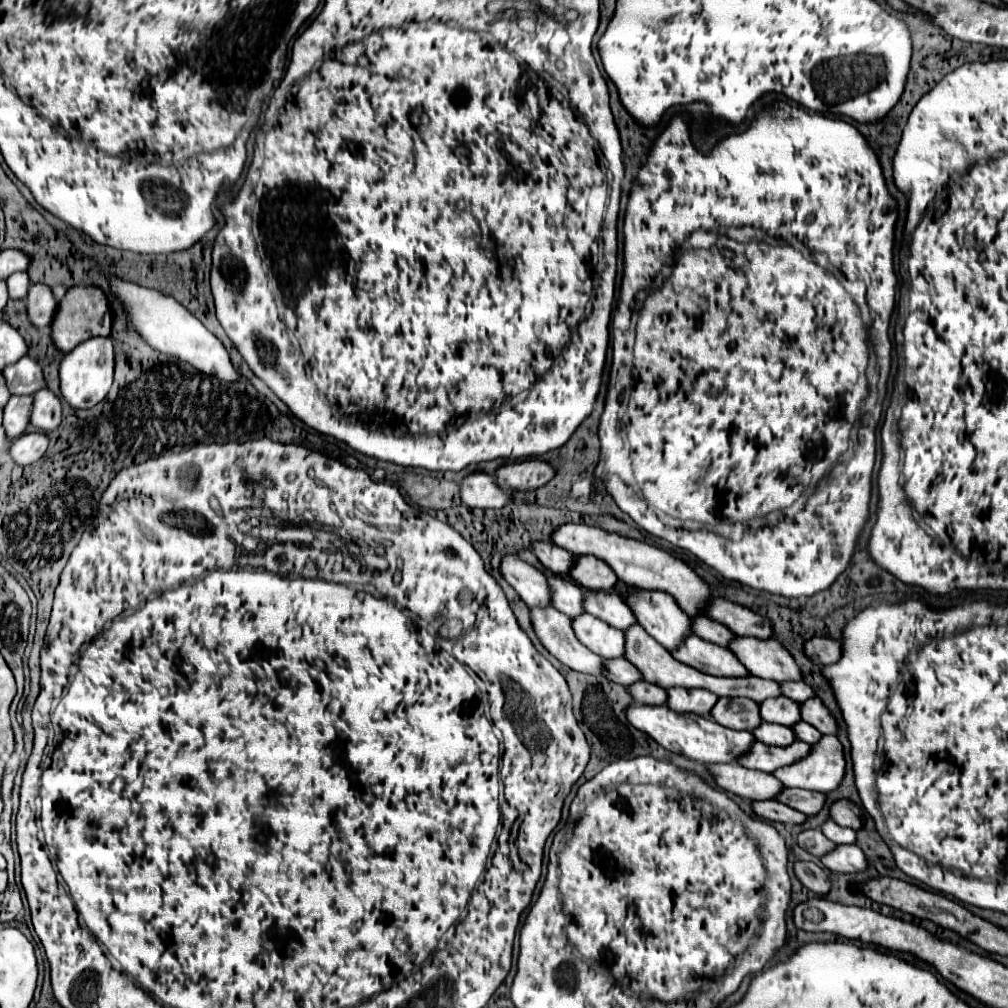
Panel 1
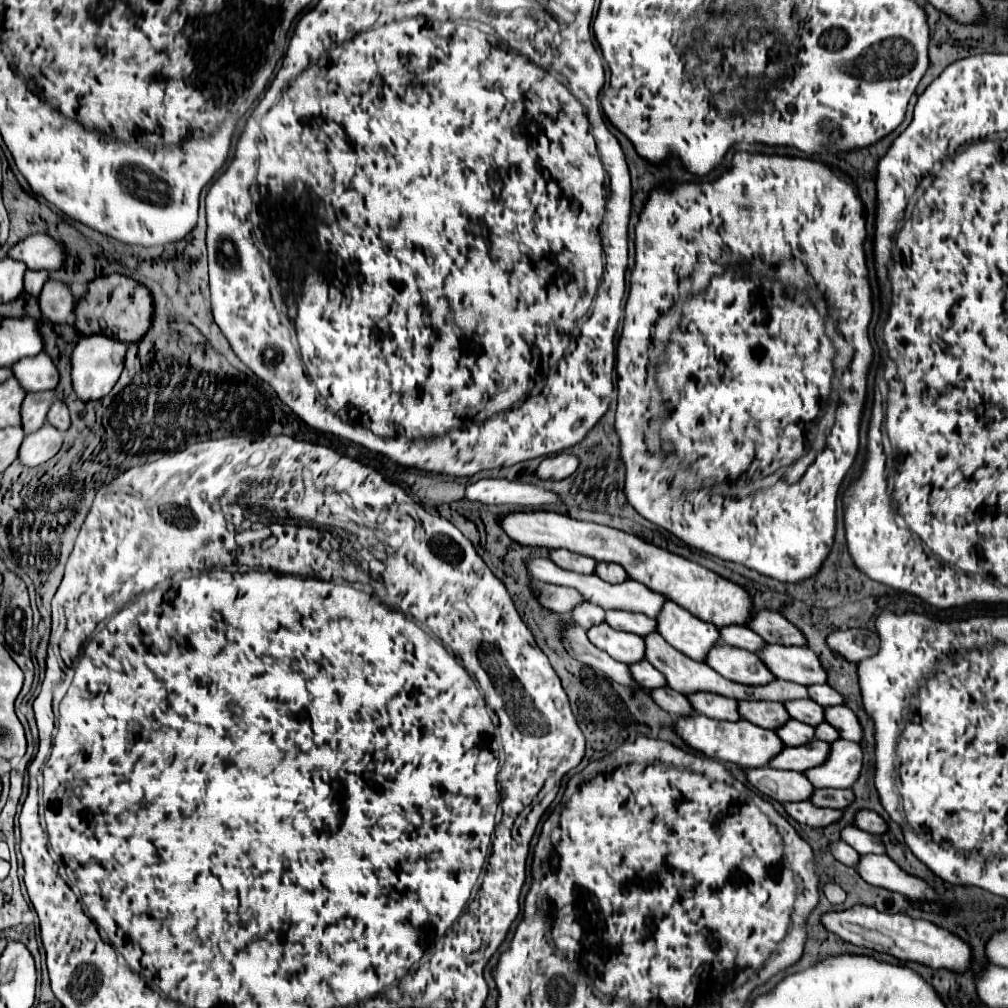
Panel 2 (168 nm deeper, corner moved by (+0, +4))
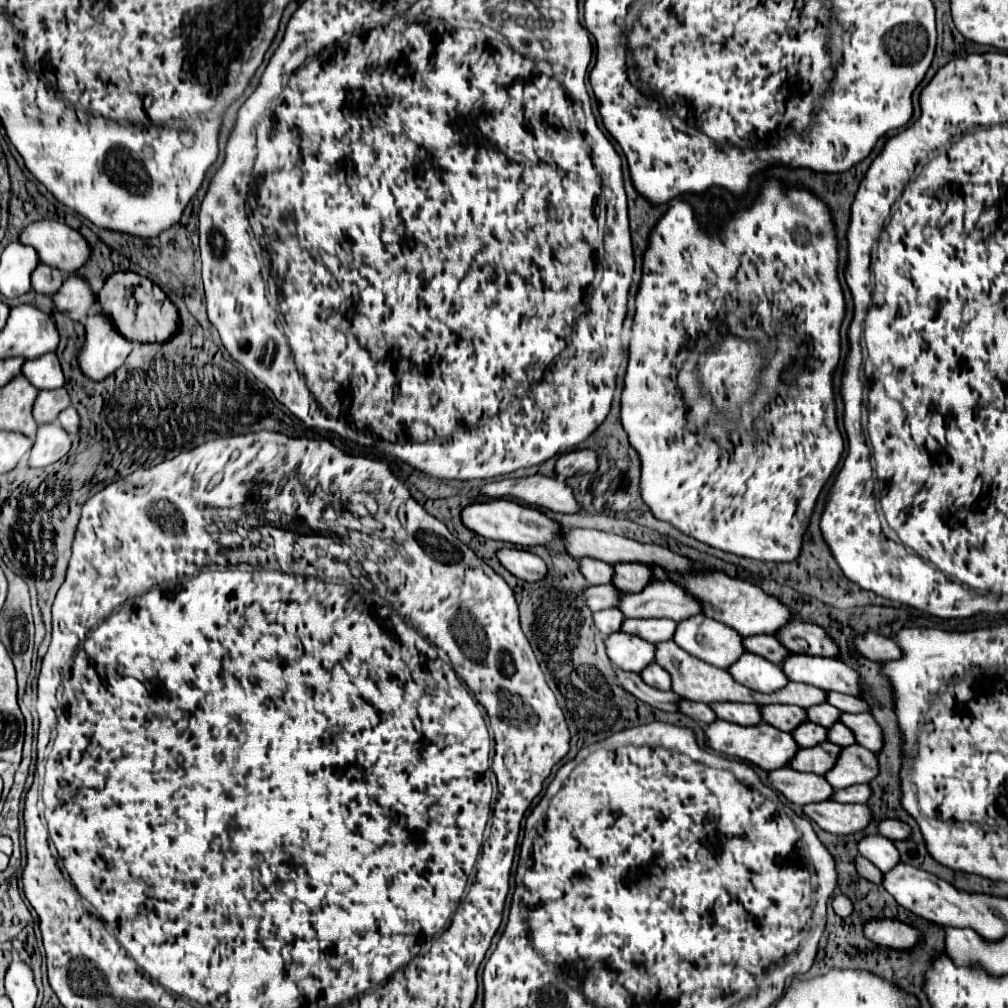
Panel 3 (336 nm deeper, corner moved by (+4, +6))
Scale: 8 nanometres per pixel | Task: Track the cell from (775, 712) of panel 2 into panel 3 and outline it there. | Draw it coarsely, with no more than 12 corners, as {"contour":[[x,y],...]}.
{"contour":[[764,705],[762,717],[780,731],[808,721],[796,705]]}

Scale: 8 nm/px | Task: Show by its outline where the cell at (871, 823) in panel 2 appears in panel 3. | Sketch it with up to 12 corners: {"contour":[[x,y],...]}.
{"contour":[[896,819],[878,825],[880,835],[890,841],[910,837],[910,827]]}

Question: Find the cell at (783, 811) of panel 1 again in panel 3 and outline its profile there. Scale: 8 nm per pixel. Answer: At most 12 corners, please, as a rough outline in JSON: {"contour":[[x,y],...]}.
{"contour":[[866,803],[806,805],[804,813],[832,835],[854,835],[872,821]]}

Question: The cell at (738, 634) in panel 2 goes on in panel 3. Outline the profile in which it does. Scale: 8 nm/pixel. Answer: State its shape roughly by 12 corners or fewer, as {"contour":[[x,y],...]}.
{"contour":[[774,635],[746,637],[744,647],[776,665],[790,651]]}

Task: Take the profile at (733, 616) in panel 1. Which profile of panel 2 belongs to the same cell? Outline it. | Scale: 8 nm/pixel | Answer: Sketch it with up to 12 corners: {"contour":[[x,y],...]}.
{"contour":[[754,611],[746,627],[766,643],[806,645],[776,611]]}

